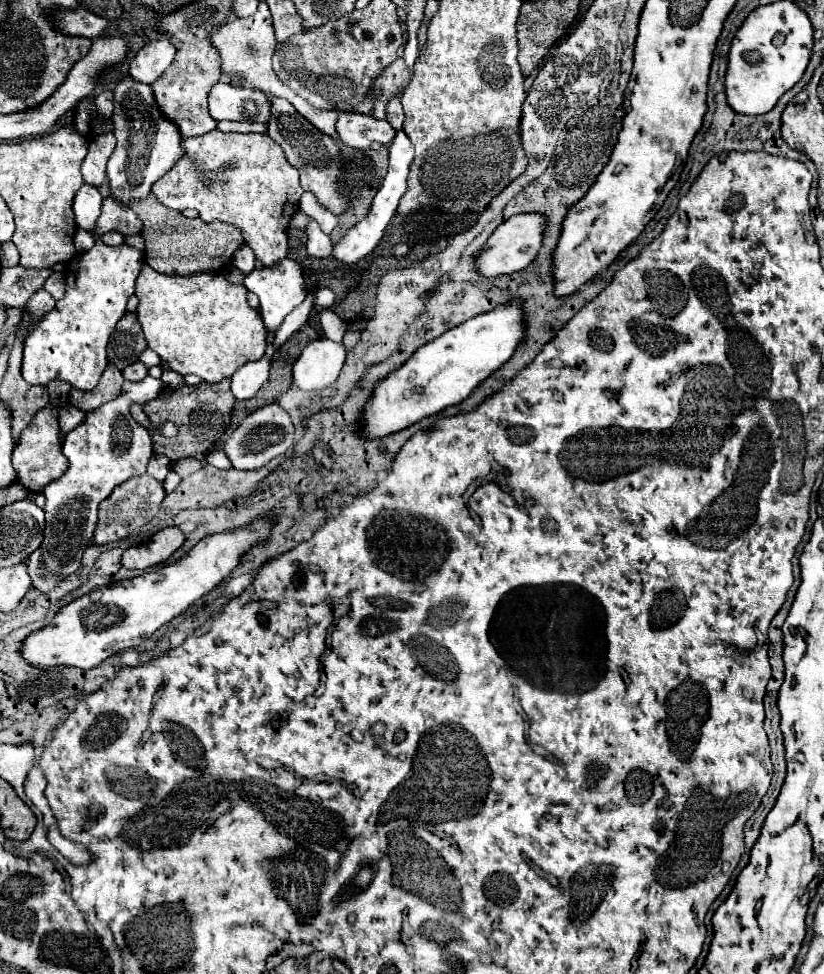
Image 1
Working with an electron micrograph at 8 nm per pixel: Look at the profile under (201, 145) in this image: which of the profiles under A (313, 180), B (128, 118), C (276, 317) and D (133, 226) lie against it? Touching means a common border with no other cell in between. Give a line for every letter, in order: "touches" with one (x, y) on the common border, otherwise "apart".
A: touches (286, 159)
B: touches (172, 167)
C: touches (275, 262)
D: apart

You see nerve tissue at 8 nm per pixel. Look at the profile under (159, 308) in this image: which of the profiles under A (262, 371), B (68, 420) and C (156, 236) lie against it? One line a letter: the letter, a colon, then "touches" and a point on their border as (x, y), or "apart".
A: touches (245, 363)
B: apart
C: touches (181, 275)

